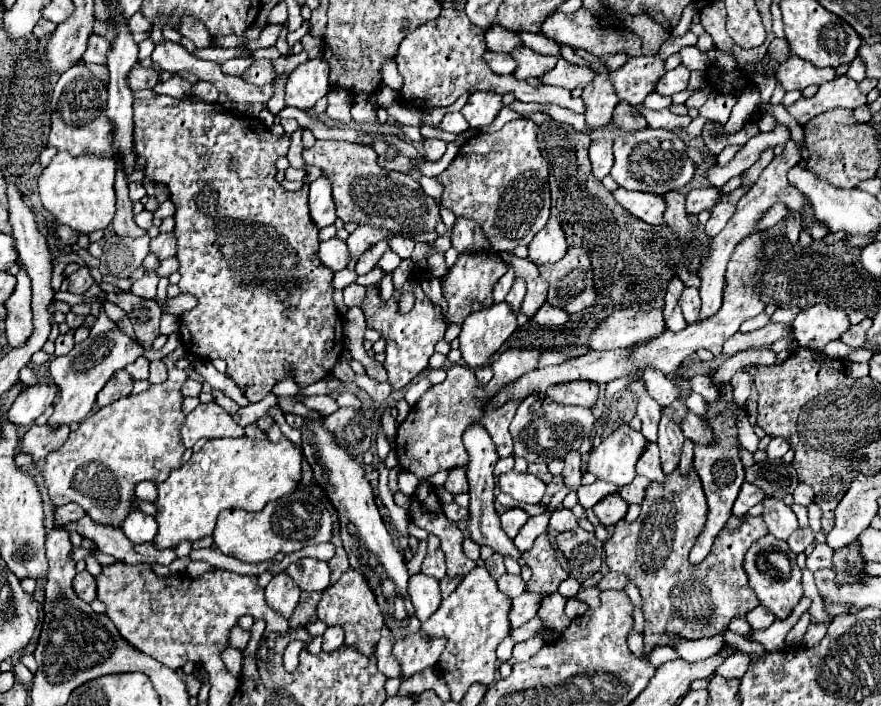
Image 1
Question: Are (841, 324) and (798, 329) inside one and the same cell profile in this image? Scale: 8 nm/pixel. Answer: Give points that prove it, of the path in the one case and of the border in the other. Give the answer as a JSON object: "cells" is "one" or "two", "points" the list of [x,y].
{"cells":"one","points":[[813,323]]}

